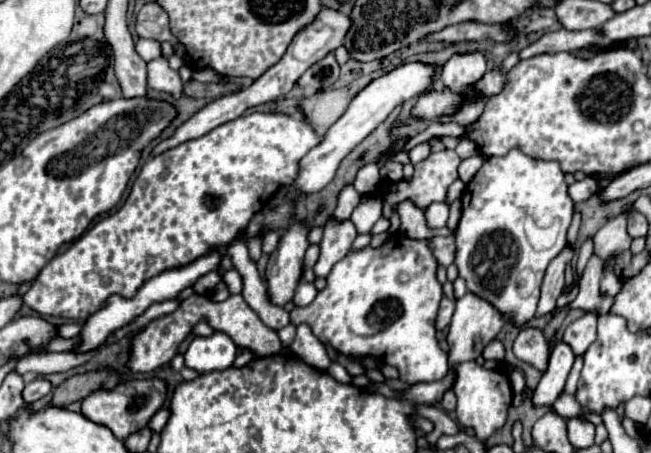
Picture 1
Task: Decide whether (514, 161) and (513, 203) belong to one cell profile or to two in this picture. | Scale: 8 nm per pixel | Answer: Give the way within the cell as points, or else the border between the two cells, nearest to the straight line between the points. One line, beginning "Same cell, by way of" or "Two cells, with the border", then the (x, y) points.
Same cell, by way of (517, 181), (519, 199)

